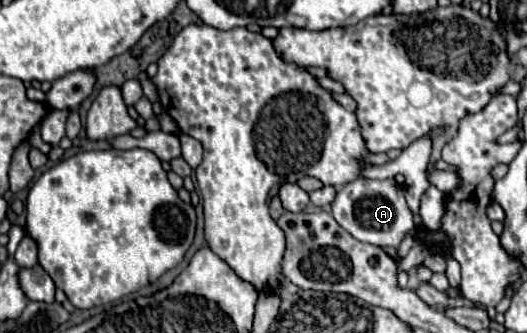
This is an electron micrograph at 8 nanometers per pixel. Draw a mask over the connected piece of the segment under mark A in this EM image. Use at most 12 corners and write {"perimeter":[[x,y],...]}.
{"perimeter":[[394,179],[346,183],[332,215],[352,237],[398,247],[416,229]]}

